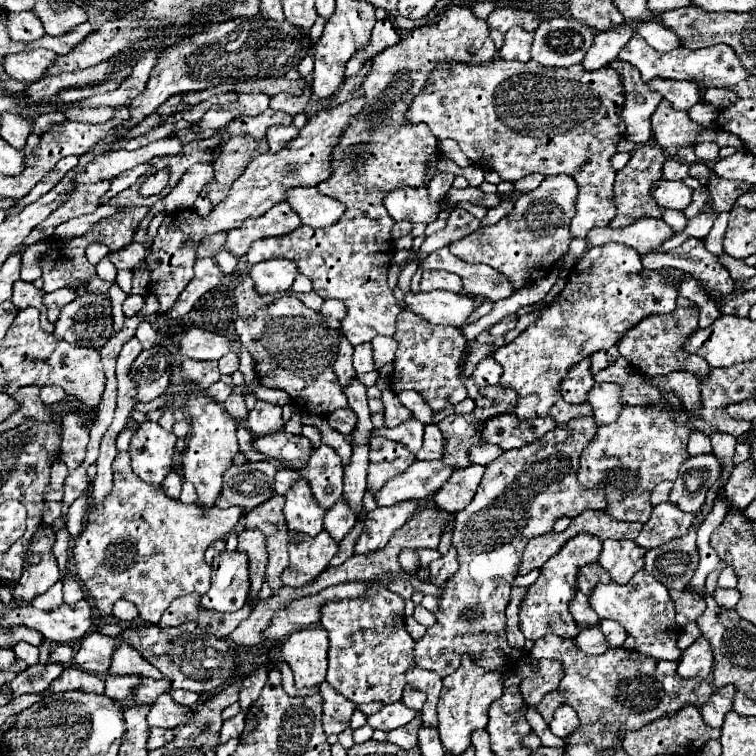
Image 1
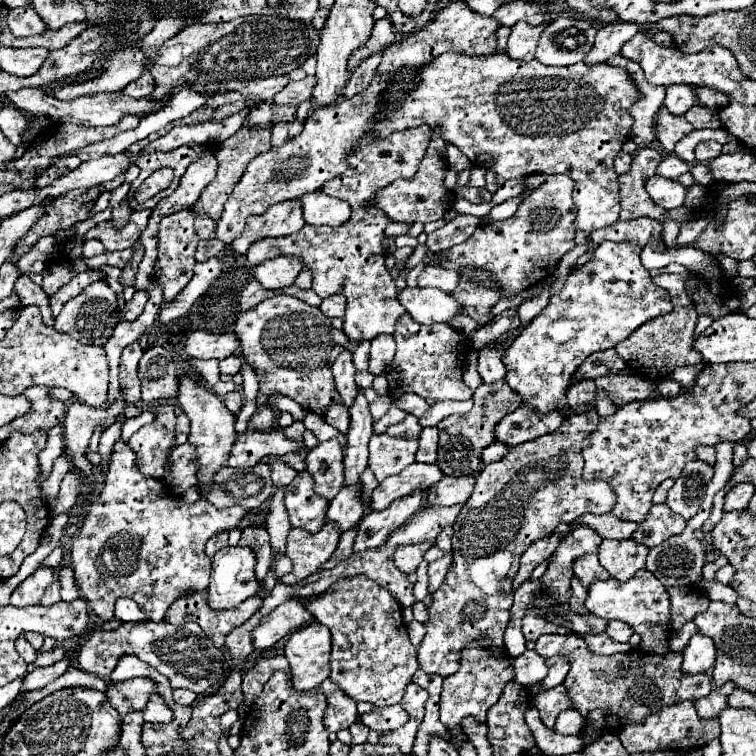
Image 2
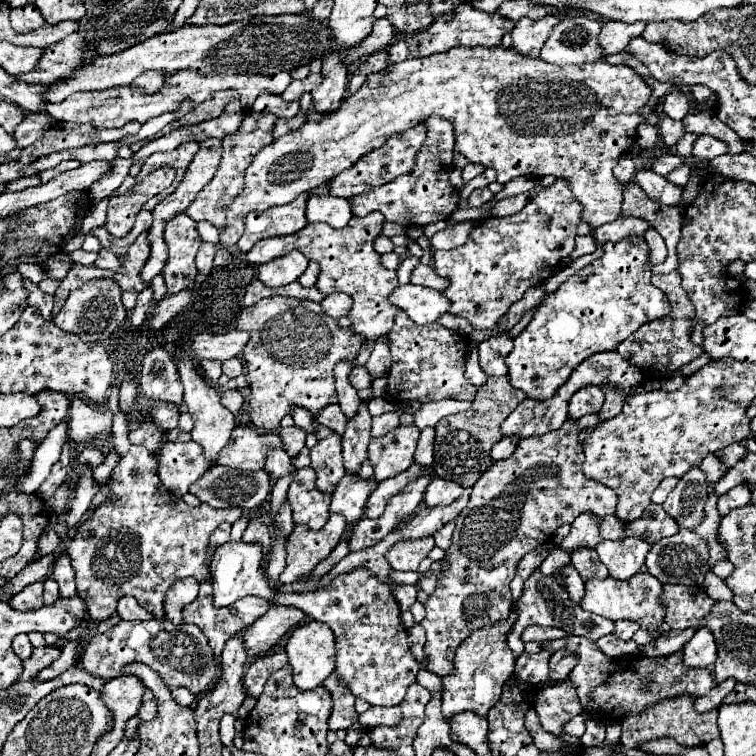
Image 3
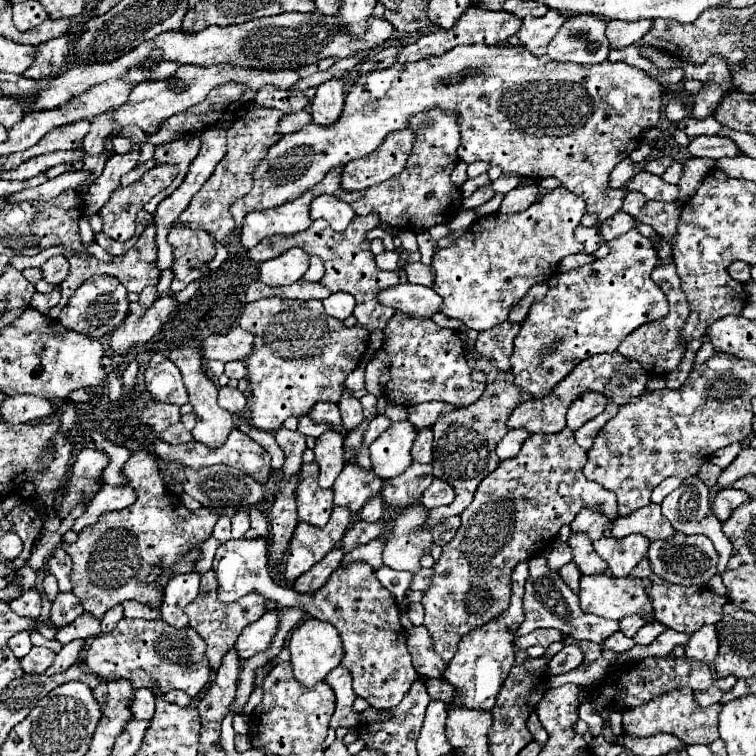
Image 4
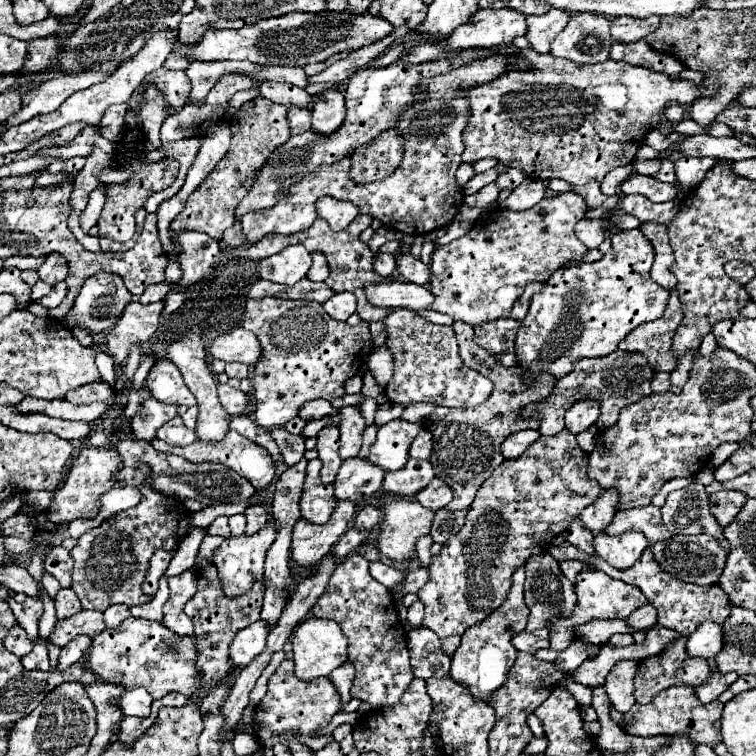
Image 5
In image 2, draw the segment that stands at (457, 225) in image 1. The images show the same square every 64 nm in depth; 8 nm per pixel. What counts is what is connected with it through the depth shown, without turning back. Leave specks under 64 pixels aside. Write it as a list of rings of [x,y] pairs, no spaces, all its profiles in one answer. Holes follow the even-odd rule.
[[[460,214],[458,218],[446,222],[440,230],[428,234],[428,242],[424,245],[419,244],[415,248],[412,255],[406,260],[404,270],[410,272],[414,266],[417,266],[424,260],[423,255],[426,252],[436,254],[436,252],[444,252],[444,250],[448,250],[448,248],[452,248],[452,246],[456,246],[456,244],[462,244],[464,240],[468,240],[468,238],[472,236],[472,232],[476,230],[476,226],[478,226],[480,222],[482,222],[482,220],[478,220],[478,218],[474,218],[474,216],[466,216],[466,214]]]

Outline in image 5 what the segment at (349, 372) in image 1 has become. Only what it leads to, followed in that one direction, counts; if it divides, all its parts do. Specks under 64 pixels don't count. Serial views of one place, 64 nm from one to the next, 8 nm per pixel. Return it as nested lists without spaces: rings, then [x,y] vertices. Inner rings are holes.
[[[354,406],[340,408],[342,422],[340,422],[340,458],[354,458],[362,446],[362,434],[366,430],[362,414]]]

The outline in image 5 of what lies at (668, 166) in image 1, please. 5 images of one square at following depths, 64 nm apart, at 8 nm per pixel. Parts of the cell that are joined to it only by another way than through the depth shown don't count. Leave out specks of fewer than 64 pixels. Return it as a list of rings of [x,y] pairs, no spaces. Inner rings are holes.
[[[636,160],[632,166],[634,166],[634,172],[636,172],[636,174],[652,176],[652,174],[658,172],[658,168],[660,168],[660,160]]]

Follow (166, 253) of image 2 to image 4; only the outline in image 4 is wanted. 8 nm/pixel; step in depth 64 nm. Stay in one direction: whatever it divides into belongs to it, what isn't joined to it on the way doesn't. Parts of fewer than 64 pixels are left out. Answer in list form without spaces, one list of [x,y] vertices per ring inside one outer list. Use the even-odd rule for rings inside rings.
[[[172,226],[168,242],[174,246],[174,280],[170,284],[172,292],[184,290],[190,282],[202,278],[202,264],[210,262],[216,254],[212,238],[202,230],[176,228]]]

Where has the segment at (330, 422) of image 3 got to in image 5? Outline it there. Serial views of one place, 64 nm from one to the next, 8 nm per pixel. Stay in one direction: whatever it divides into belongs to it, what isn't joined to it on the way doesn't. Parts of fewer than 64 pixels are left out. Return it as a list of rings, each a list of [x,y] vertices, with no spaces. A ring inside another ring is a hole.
[[[314,400],[314,402],[302,404],[302,410],[298,410],[298,416],[304,420],[310,420],[310,418],[322,418],[322,416],[328,416],[334,412],[336,410],[330,406],[328,400]]]

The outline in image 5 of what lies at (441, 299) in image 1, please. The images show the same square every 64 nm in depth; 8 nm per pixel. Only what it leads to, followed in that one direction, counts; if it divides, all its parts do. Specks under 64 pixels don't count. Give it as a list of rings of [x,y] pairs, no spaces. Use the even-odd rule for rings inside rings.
[[[390,280],[390,282],[366,282],[364,292],[370,304],[374,306],[394,306],[406,310],[428,310],[434,302],[434,296],[426,286],[414,286],[410,282]]]

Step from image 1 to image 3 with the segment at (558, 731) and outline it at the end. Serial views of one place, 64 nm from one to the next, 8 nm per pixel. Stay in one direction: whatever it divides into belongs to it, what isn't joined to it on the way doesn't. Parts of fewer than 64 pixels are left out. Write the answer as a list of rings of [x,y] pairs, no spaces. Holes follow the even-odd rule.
[[[578,714],[578,716],[574,716],[570,722],[566,722],[564,730],[566,730],[568,734],[572,734],[572,736],[578,736],[578,738],[580,738],[580,736],[584,734],[584,730],[586,730],[586,724],[584,724],[582,714]]]

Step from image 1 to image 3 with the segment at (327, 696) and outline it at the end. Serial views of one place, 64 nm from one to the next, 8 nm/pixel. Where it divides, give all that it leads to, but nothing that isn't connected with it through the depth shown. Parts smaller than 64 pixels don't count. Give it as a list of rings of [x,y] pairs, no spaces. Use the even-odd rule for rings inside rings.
[[[332,672],[324,682],[322,686],[326,690],[330,690],[332,694],[332,700],[334,700],[334,708],[332,708],[332,714],[330,714],[330,720],[328,720],[328,726],[330,730],[346,730],[350,728],[354,722],[358,722],[358,712],[354,710],[354,694],[348,690],[346,682],[336,674]]]

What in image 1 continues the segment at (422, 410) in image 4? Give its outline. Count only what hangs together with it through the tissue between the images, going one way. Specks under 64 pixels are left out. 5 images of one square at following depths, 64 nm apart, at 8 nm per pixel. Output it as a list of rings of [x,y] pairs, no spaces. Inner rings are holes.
[[[466,398],[464,402],[460,402],[460,404],[456,404],[456,406],[450,406],[450,408],[446,408],[444,412],[446,414],[470,414],[474,410],[474,400],[472,398]]]

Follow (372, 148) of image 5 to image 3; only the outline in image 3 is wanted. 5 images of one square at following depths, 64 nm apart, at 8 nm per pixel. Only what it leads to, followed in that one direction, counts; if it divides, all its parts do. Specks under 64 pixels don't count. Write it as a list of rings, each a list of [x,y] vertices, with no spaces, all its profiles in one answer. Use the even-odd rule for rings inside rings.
[[[416,126],[416,128],[410,128],[402,134],[390,136],[384,142],[384,146],[380,146],[378,150],[372,150],[370,154],[360,158],[354,166],[350,166],[342,174],[338,174],[338,178],[334,178],[334,196],[352,198],[352,196],[362,194],[370,188],[376,188],[376,186],[382,186],[382,184],[390,182],[400,174],[408,174],[414,166],[414,154],[422,148],[424,138],[426,138],[426,126]]]

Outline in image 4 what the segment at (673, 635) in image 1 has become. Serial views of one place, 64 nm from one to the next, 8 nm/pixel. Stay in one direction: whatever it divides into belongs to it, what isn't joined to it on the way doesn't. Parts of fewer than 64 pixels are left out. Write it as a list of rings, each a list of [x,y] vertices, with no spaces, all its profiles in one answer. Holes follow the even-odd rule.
[[[594,574],[580,578],[580,608],[602,618],[624,618],[630,614],[650,614],[650,598],[644,590],[646,582],[632,578],[614,578]]]

